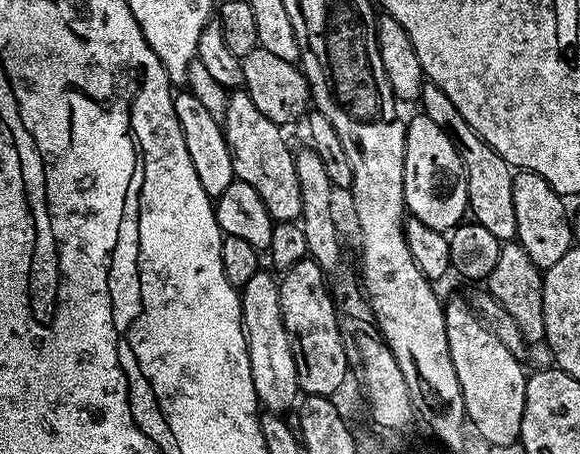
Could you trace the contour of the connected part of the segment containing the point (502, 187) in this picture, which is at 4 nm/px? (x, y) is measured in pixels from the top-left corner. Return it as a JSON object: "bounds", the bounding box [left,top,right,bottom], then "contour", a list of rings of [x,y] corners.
{"bounds":[420,84,518,243],"contour":[[[433,84],[423,85],[420,110],[421,113],[428,116],[428,120],[433,120],[437,126],[444,128],[444,136],[452,140],[452,148],[456,148],[464,164],[470,197],[468,210],[473,221],[488,228],[488,232],[492,232],[492,236],[496,236],[499,243],[515,241],[518,236],[516,208],[512,204],[512,184],[515,171],[474,131],[472,124],[468,124],[468,120],[460,116],[460,108],[456,108],[456,104],[448,100],[448,96],[440,87]]]}

